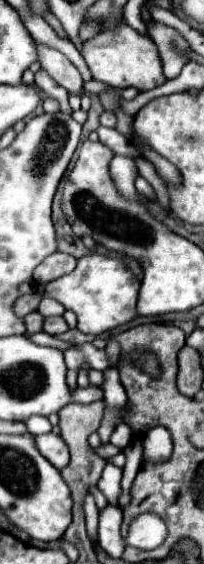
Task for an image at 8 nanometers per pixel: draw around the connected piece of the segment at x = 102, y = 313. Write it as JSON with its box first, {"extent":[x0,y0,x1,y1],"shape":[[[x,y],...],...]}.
{"extent":[37,251,141,335],"shape":[[[91,251],[77,261],[77,267],[69,275],[39,285],[37,293],[59,301],[65,309],[71,309],[77,315],[77,329],[81,333],[99,335],[103,331],[115,329],[117,325],[125,325],[137,317],[135,305],[137,305],[139,285],[141,285],[139,279],[123,261]]]}

